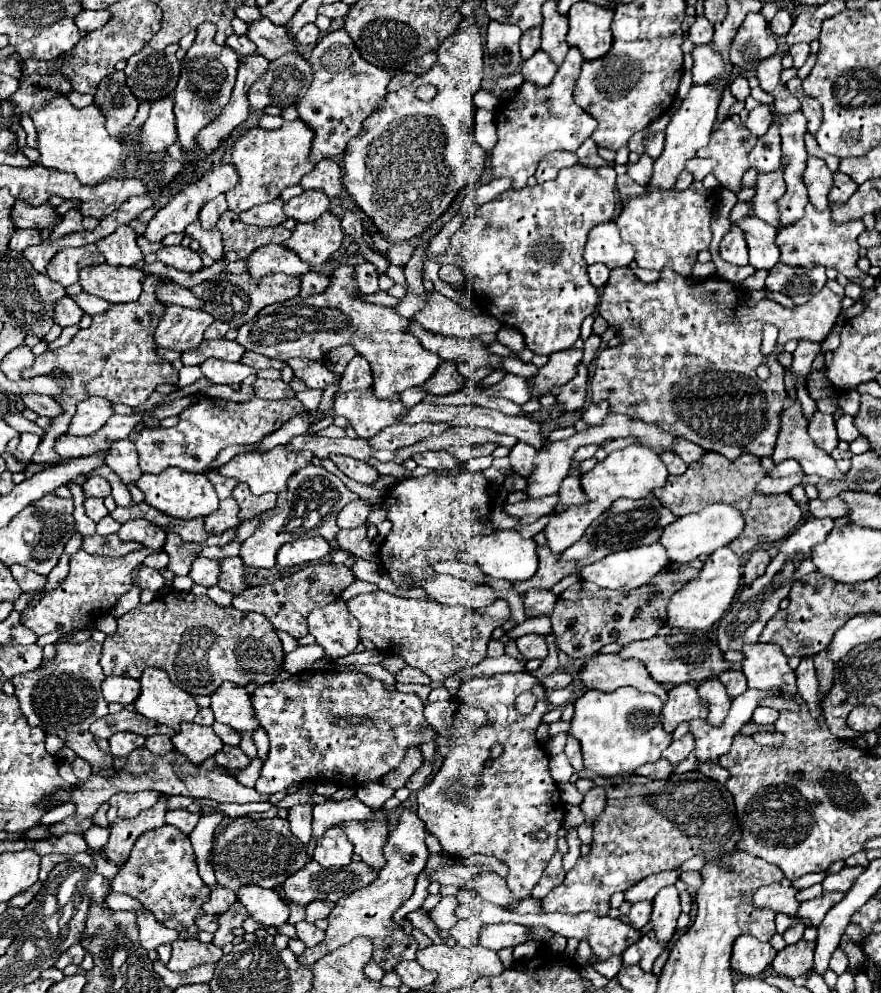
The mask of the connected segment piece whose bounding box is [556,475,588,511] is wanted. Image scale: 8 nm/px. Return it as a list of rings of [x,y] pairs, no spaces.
[[[568,475],[568,477],[562,481],[562,487],[560,487],[556,511],[558,511],[560,507],[582,505],[582,503],[586,503],[586,501],[588,501],[588,499],[584,497],[584,491],[580,489],[580,479],[574,477],[574,475]]]

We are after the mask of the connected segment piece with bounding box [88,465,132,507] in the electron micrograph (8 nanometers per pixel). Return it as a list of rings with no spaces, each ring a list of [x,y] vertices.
[[[102,465],[96,471],[88,473],[88,477],[92,477],[92,475],[102,475],[102,477],[106,477],[110,481],[110,485],[112,485],[112,497],[114,497],[116,505],[120,505],[120,507],[132,505],[132,499],[130,499],[130,493],[128,493],[126,485],[120,481],[120,477],[112,469],[108,469],[106,465]]]

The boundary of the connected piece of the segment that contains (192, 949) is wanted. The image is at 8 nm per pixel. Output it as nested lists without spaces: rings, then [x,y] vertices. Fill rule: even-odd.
[[[198,939],[192,941],[174,941],[172,943],[172,957],[166,963],[170,971],[182,973],[194,969],[196,965],[216,963],[222,957],[222,949],[212,943],[200,943]]]

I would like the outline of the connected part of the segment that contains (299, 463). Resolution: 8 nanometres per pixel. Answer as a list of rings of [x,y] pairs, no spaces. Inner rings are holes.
[[[278,445],[278,447],[270,449],[268,453],[240,453],[240,455],[232,457],[218,471],[224,477],[234,477],[242,483],[248,483],[248,487],[252,489],[254,495],[264,495],[264,493],[284,491],[284,485],[290,479],[290,475],[296,473],[296,469],[302,469],[304,465],[308,465],[310,461],[312,461],[312,453],[308,453],[308,451],[288,451],[284,445]]]

